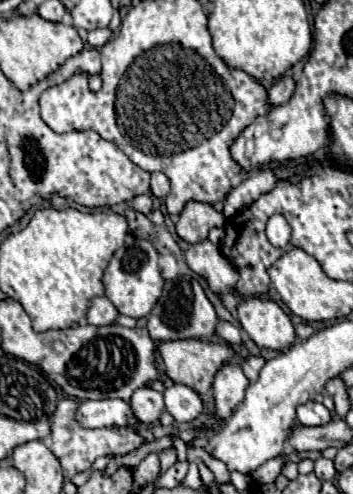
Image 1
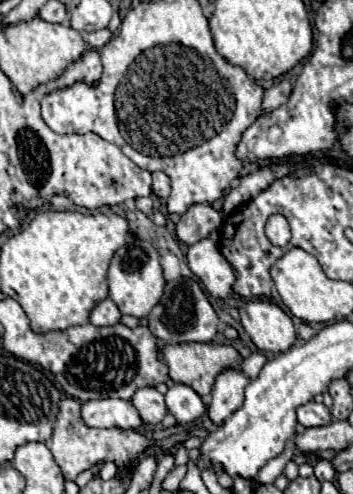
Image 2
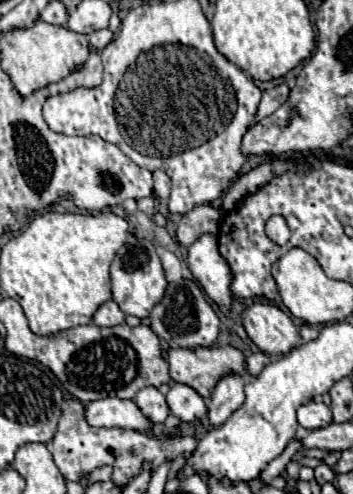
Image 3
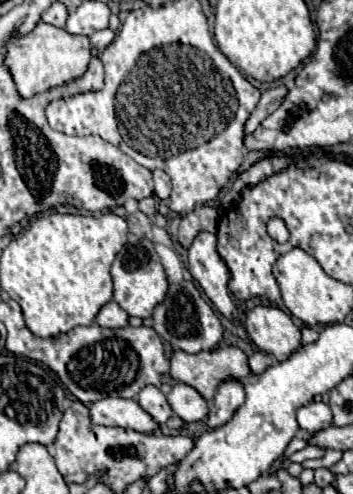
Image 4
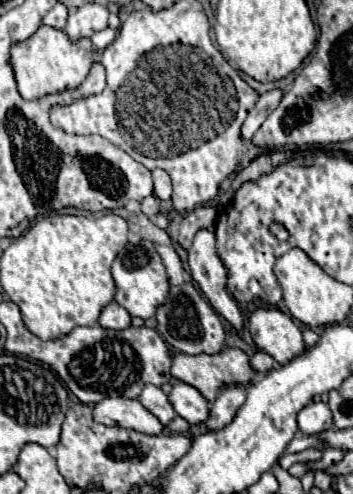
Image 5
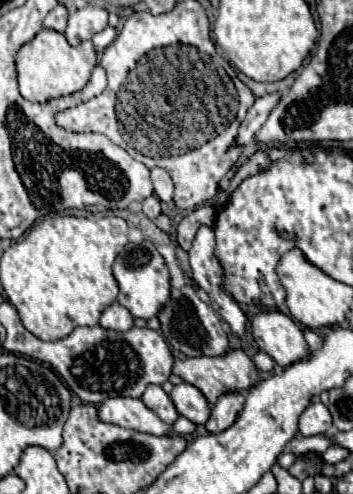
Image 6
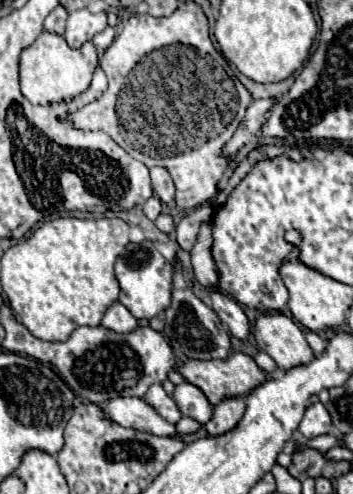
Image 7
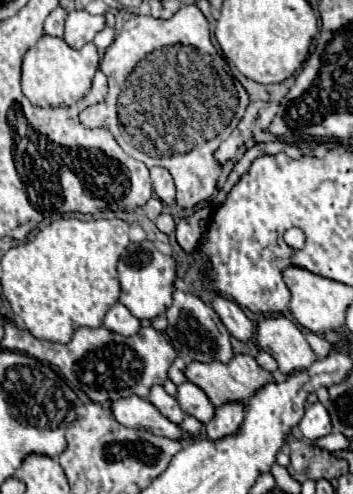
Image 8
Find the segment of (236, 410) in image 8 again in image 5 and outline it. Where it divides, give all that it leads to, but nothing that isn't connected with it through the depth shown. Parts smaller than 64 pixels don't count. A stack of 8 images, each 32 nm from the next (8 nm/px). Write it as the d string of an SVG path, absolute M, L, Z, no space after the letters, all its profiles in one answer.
M224 386L210 408L210 418L206 420L208 430L216 432L216 428L224 428L224 424L232 422L238 408L244 404L244 388L242 386Z

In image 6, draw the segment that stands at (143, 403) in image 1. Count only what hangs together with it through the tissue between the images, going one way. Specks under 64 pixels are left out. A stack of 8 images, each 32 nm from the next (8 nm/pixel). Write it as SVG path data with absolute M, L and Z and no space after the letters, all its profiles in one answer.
M152 384L152 386L148 386L146 388L146 392L142 394L142 402L150 408L150 410L154 410L164 422L168 422L168 424L174 424L176 420L178 420L178 412L176 412L176 406L172 404L172 400L170 400L170 396L162 390L162 386L156 386L156 384Z

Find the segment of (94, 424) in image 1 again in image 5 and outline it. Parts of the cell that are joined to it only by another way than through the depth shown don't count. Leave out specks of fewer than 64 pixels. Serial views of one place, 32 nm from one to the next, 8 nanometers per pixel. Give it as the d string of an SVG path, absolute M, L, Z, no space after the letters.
M106 398L94 406L94 418L96 422L108 424L108 426L122 426L132 428L136 432L144 434L162 434L164 424L152 416L138 400L132 398Z

